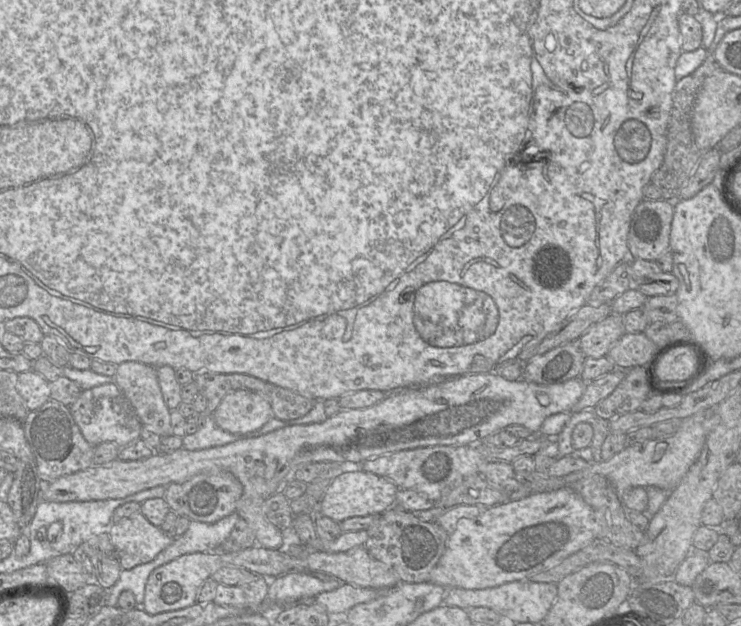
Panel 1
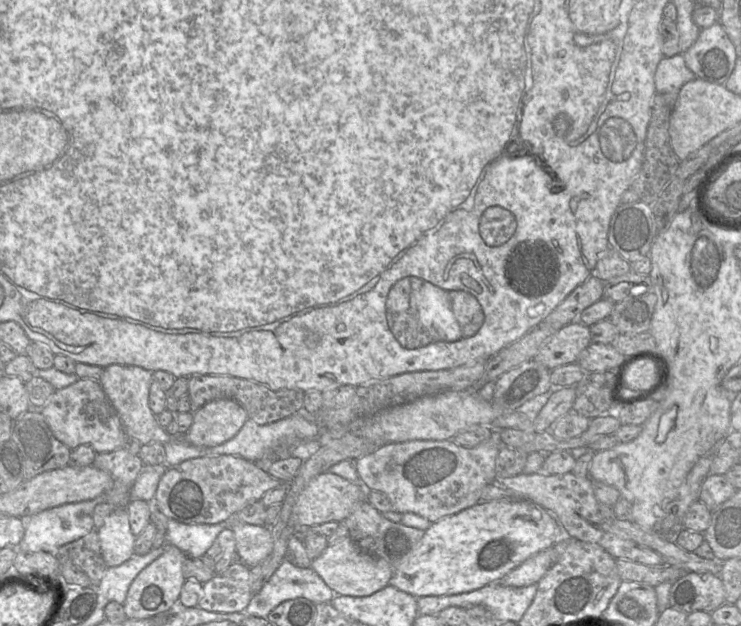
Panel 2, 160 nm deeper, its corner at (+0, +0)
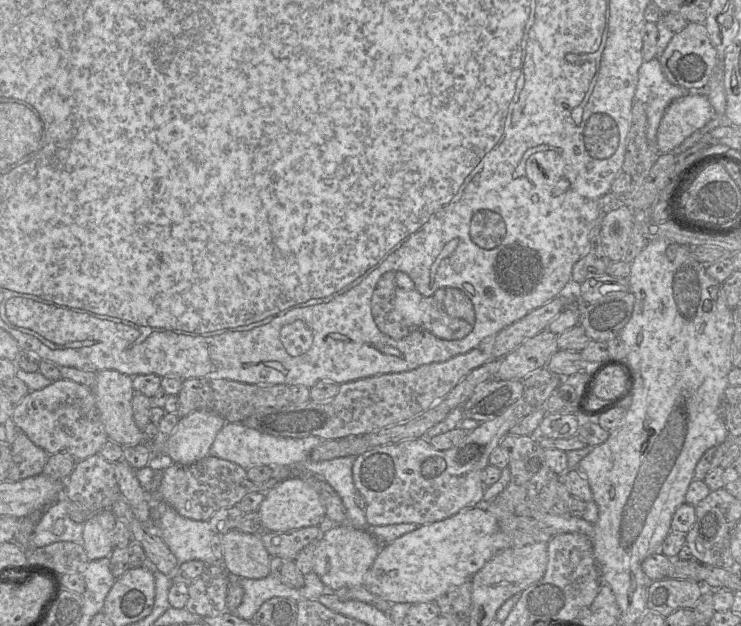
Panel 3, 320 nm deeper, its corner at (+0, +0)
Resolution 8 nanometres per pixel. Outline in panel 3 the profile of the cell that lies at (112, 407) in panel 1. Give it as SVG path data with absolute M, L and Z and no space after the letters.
M61 378L41 390L30 391L15 405L10 424L48 454L68 452L77 460L99 453L109 440L93 388Z

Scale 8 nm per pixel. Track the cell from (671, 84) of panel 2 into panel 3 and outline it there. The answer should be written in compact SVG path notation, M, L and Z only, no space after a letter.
M658 58L644 61L638 71L638 83L634 99L645 104L647 139L655 143L657 131L666 108L676 99L698 93L699 89L687 89L671 83L664 75Z

